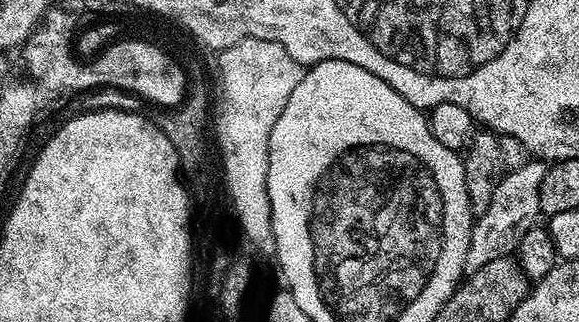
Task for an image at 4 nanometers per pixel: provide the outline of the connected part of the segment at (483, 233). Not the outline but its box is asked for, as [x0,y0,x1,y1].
[466,161,547,272]

